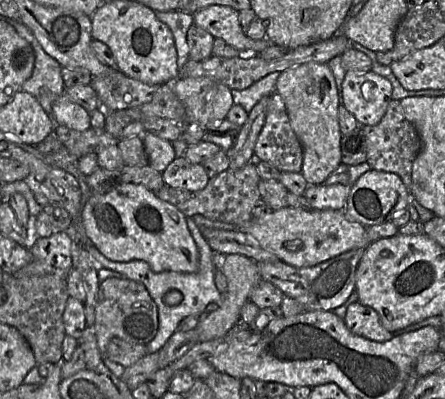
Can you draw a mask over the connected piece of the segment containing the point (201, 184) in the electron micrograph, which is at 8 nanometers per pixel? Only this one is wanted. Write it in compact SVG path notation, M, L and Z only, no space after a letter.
M176 157L161 174L166 185L192 192L204 189L209 181L201 164L192 163L184 157Z

